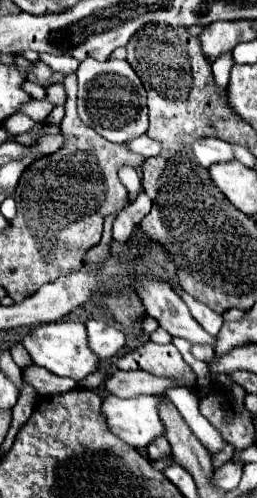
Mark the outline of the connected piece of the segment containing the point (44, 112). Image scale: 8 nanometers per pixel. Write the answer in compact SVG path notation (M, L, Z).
M31 99L21 107L21 112L35 120L37 123L36 127L39 127L39 129L31 130L31 134L37 134L43 128L42 121L52 110L53 105L46 99Z

